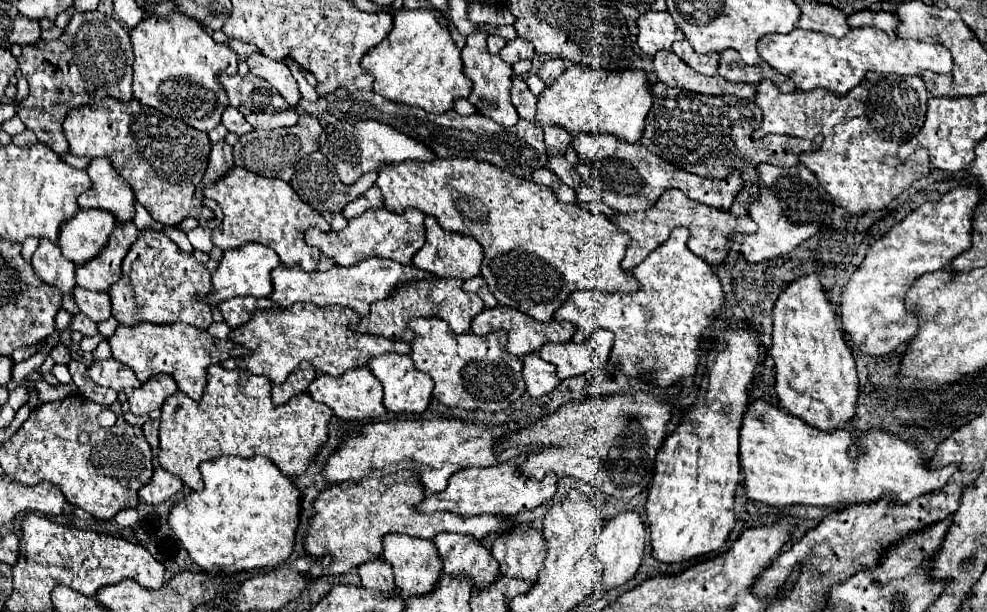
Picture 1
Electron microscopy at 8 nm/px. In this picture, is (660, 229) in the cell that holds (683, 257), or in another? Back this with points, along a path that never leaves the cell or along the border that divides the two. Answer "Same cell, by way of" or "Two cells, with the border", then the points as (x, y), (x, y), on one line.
Two cells, with the border (653, 251), (654, 249), (657, 249), (662, 243), (664, 243), (666, 239), (668, 239), (670, 233), (676, 227), (684, 227)

